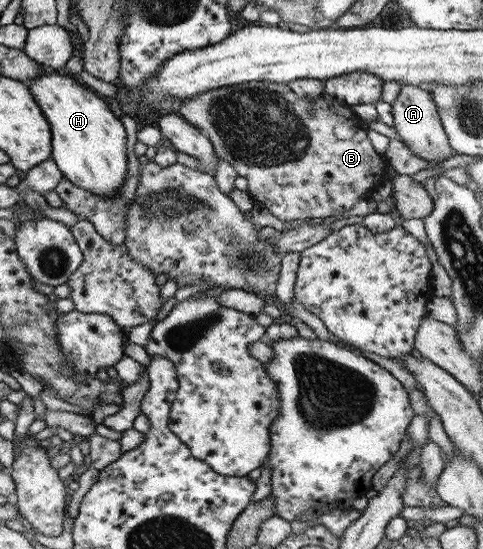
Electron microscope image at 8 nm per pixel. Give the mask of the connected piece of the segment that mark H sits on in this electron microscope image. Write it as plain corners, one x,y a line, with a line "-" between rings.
44,67
44,72
35,79
26,83
34,103
38,105
46,122
50,125
51,132
51,160
58,168
61,175
74,186
88,190
102,200
108,200
117,196
122,181
128,168
128,155
126,155
125,142
126,130
121,120
114,117
108,106
100,98
97,98
90,90
86,90
82,84
78,84
74,76
64,71

